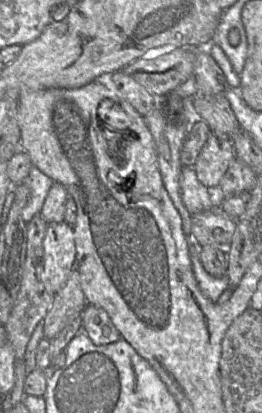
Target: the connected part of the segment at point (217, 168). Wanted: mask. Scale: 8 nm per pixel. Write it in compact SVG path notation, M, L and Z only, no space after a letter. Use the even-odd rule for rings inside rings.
M211 133L193 169L202 185L207 188L216 187L235 158L231 140Z

